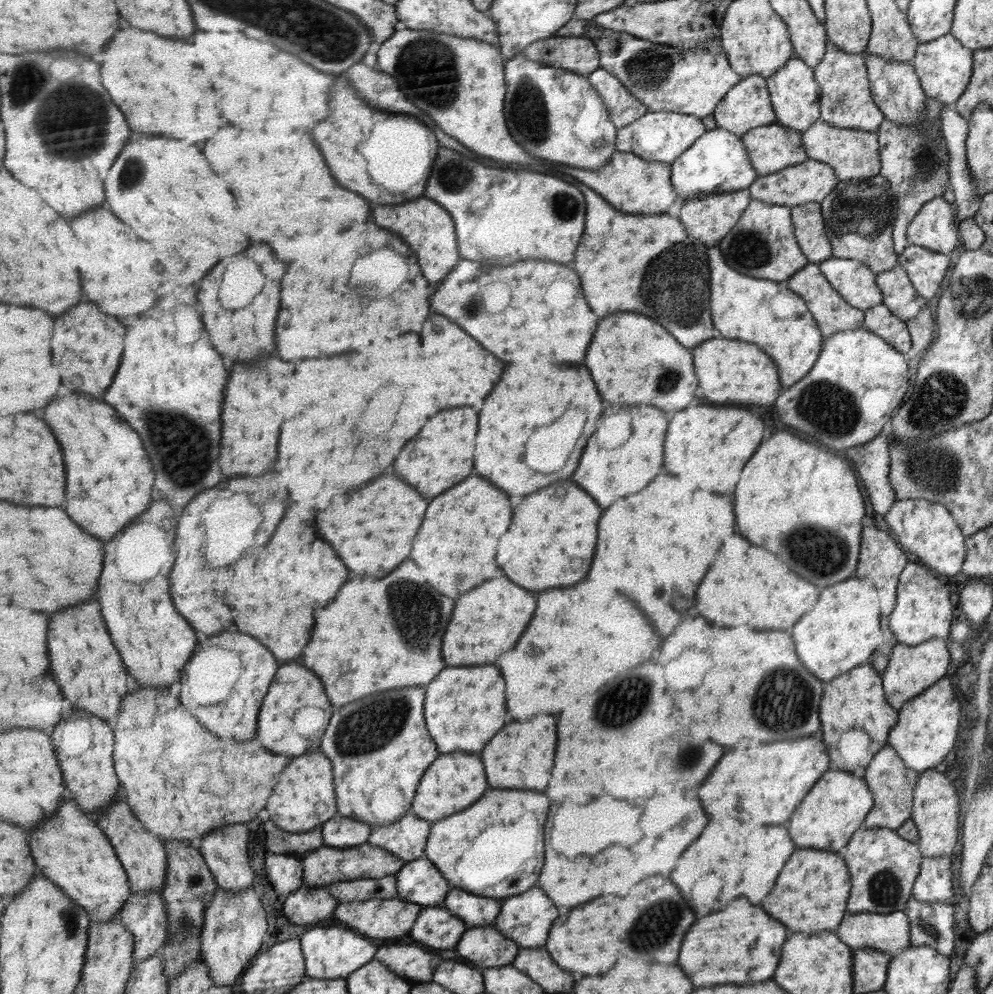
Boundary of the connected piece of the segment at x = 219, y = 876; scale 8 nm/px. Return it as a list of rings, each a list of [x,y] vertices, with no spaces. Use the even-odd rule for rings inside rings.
[[[233,823],[219,830],[209,831],[200,843],[201,854],[215,875],[217,884],[223,889],[239,893],[249,889],[255,880],[255,870],[249,858],[249,826],[247,823]]]

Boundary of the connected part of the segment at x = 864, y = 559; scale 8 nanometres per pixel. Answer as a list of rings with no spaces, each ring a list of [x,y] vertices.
[[[870,522],[867,523],[867,526],[862,527],[858,562],[854,576],[872,583],[877,592],[881,616],[887,617],[893,610],[898,576],[910,559],[912,558],[896,543],[891,533],[878,530]]]

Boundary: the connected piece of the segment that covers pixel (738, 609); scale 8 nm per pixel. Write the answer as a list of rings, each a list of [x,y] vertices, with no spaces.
[[[739,536],[727,538],[721,550],[725,552],[713,562],[713,570],[705,574],[705,582],[697,586],[697,610],[719,612],[721,626],[735,628],[737,624],[745,624],[753,626],[753,630],[785,630],[813,608],[819,590],[789,572],[787,566],[767,550],[751,546]]]

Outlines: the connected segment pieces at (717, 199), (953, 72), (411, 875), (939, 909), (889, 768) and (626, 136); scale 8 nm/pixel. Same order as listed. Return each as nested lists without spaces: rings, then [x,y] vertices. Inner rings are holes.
[[[739,189],[736,191],[719,191],[719,193],[699,193],[683,200],[679,218],[684,222],[688,233],[705,243],[705,246],[715,246],[720,244],[733,225],[740,220],[741,214],[747,209],[751,195],[749,189]]]
[[[947,33],[924,43],[919,42],[910,63],[924,95],[934,98],[945,106],[952,106],[969,83],[972,74],[972,51],[963,47],[951,33]]]
[[[427,855],[406,863],[397,874],[398,898],[423,908],[443,906],[452,887]]]
[[[909,896],[905,902],[905,909],[901,910],[909,921],[909,944],[910,946],[929,946],[941,956],[949,957],[953,952],[953,907],[945,902],[919,902]]]
[[[886,744],[871,757],[861,777],[865,779],[865,785],[873,795],[873,806],[865,814],[862,827],[895,831],[910,817],[913,788],[919,778],[919,773],[907,768],[893,748]]]
[[[672,111],[649,112],[629,126],[618,129],[616,148],[644,158],[647,161],[672,163],[689,150],[705,132],[701,119],[693,115]]]

